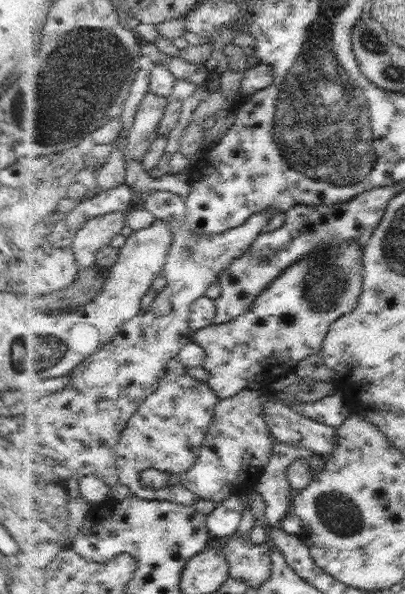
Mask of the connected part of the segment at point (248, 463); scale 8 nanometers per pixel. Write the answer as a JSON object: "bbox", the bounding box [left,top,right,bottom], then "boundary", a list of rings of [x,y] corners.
{"bbox":[142,387,278,503],"boundary":[[[246,387],[239,395],[221,399],[215,423],[207,434],[207,444],[204,444],[196,466],[191,468],[187,477],[178,478],[156,468],[146,468],[142,471],[142,486],[158,490],[169,483],[178,485],[182,482],[193,491],[196,499],[220,503],[257,485],[258,479],[261,479],[266,467],[270,465],[272,448],[276,439],[278,440],[275,433],[272,433],[271,426],[267,424],[265,414],[266,403],[272,398],[277,398],[276,394],[266,396],[260,388]]]}

